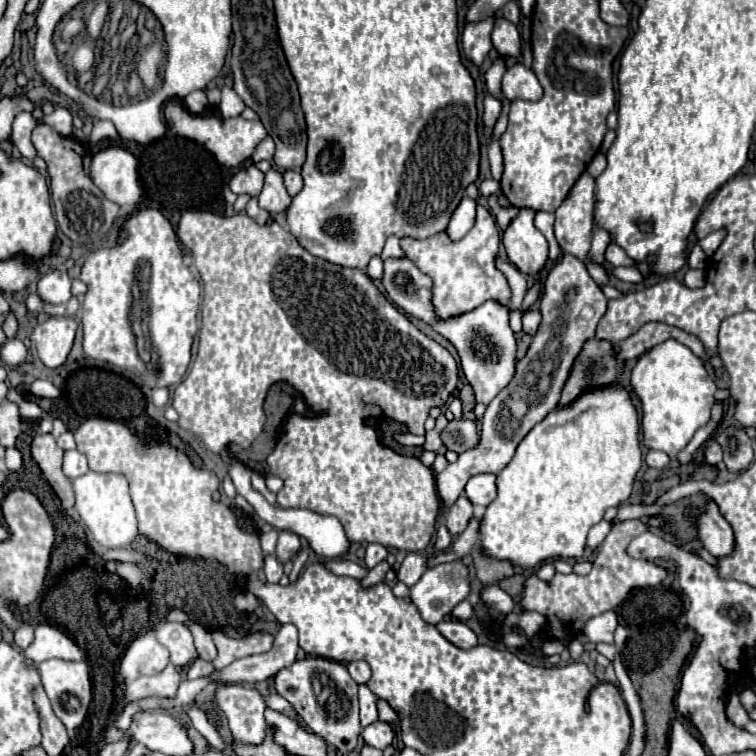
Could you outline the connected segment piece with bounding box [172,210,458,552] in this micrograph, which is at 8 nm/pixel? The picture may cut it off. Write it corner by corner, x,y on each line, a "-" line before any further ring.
186,212
180,218
178,230
176,230
180,242
190,250
196,268
204,280
204,306
202,306
202,328
200,328
200,346
198,346
198,356
194,360
192,370
188,372
188,376
182,380
182,384
174,390
174,402
172,406
176,408
176,412
180,414
178,424
184,430
190,430
210,452
220,454
222,450
226,450
228,442
238,444
240,448
248,448
252,444
252,440
256,438
256,434
262,432
260,426
260,418
263,417
263,405
270,389
274,382
288,382
290,386
294,386
304,400
308,402
308,406
330,406
330,402
335,402
335,405
330,406
326,414
318,414
312,418
306,418
298,414
291,414
284,424
284,434
278,438
274,450
268,456
268,466
270,472
280,476
284,480
284,488
276,494
276,502
282,508
308,508
314,510
318,514
328,514
328,516
336,516
344,530
346,536
350,538
350,542
360,542
360,544
368,544
368,542
378,542
386,548
406,548
412,552
422,552
426,550
426,546
430,544
430,538
434,534
434,524
436,518
440,514
440,496
436,490
436,478
432,468
424,466
420,458
416,456
402,456
398,452
394,452
392,448
380,444
374,428
370,428
366,424
368,417
386,417
398,422
410,422
410,428
407,427
410,433
415,435
425,435
424,424
430,408
434,406
444,406
446,400
450,398
450,394
456,388
458,382
458,368
456,362
452,358
452,354
442,348
440,344
436,344
432,338
428,338
426,334
422,334
392,302
386,300
386,296
374,286
372,278
362,272
362,270
354,270
354,268
342,268
336,264
330,264
322,258
312,256
310,252
306,252
298,240
292,236
292,232
284,230
280,224
276,222
268,222
264,226
258,226
250,216
246,214
234,214
234,216
216,216
210,212

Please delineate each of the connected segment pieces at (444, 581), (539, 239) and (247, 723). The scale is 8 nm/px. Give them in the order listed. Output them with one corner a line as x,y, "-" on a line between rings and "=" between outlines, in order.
460,560
444,562
428,568
416,586
410,588
410,598
418,606
428,624
440,622
450,610
470,592
468,566
=
522,208
504,232
504,248
510,262
526,276
538,276
548,262
548,242
532,222
534,212
=
222,684
216,690
216,702
226,714
228,728
236,740
250,744
262,742
266,702
257,689
243,684

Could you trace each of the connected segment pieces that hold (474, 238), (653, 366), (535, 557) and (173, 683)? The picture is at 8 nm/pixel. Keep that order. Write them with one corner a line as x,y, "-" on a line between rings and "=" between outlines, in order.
478,204
478,216
474,228
458,242
450,242
446,234
438,234
434,238
426,240
414,240
414,238
402,238
400,246
406,252
406,258
412,260
420,272
428,274
434,280
432,286
432,300
436,314
440,318
448,318
454,314
462,314
466,310
472,310
480,306
482,302
494,298
502,304
508,304
510,300
510,288
500,270
494,266
494,258
498,254
498,228
492,218
492,214
=
666,340
638,358
632,370
632,390
642,402
644,444
666,452
674,460
692,440
694,432
708,422
718,386
692,350
676,340
=
618,382
616,384
610,384
610,386
602,386
602,388
590,388
590,390
584,390
574,402
566,404
566,406
556,406
554,410
550,410
546,414
546,418
542,422
538,422
526,436
524,440
518,444
516,448
516,454
512,458
512,462
496,476
496,486
498,486
498,496
494,498
494,502
484,510
484,516
482,516
482,526
480,526
480,532
482,532
482,546
484,550
494,556
494,558
502,558
502,560
510,560
510,562
516,562
520,564
522,568
536,568
540,566
544,560
548,558
580,558
582,552
584,552
584,546
586,546
586,536
588,536
588,530
592,526
596,526
604,512
610,508
610,506
618,506
622,502
626,502
632,494
632,484
634,484
634,478
638,474
642,466
642,452
640,452
640,424
638,424
638,412
636,412
636,406
632,402
632,394
628,388
620,386
=
168,664
166,670
158,676
142,676
134,680
132,684
126,686
126,700
136,700
148,694
158,694
158,696
174,696
178,686
182,682
182,670
176,668
174,664

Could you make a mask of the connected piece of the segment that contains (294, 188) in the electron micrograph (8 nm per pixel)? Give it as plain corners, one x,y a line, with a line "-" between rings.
286,170
284,172
284,186
290,196
296,196
302,190
302,176
296,170

